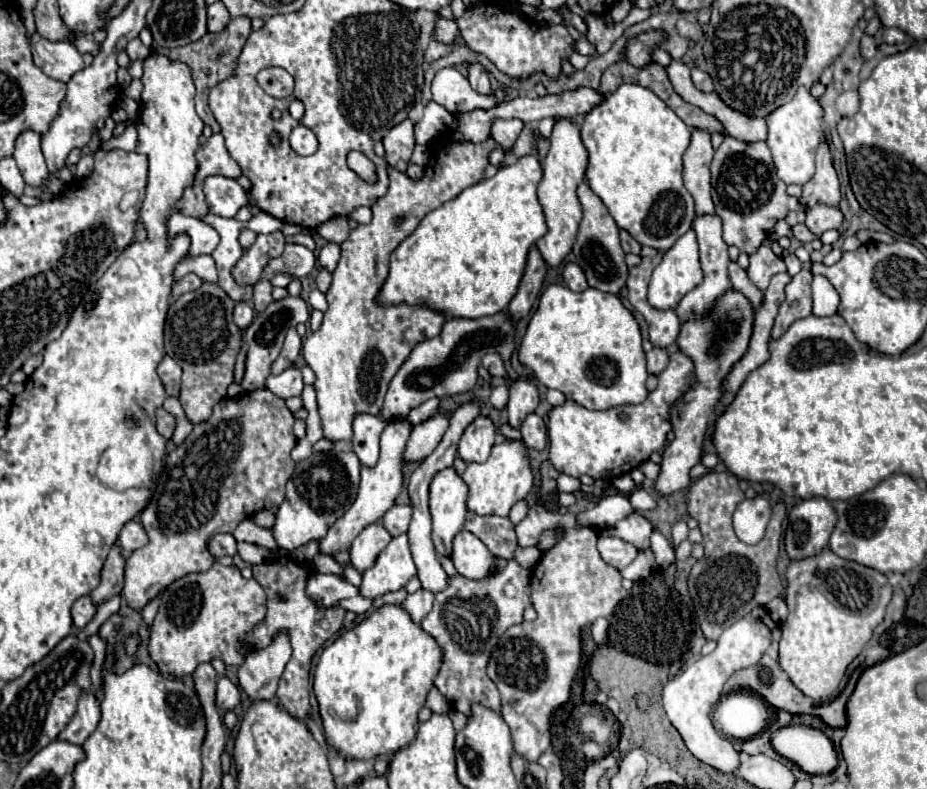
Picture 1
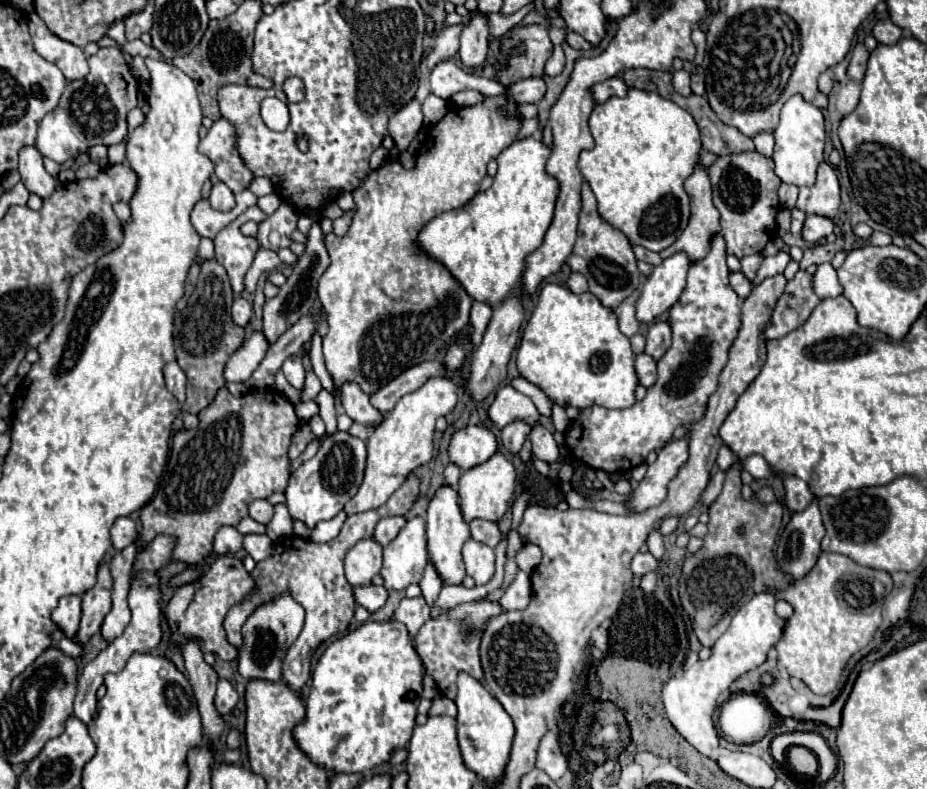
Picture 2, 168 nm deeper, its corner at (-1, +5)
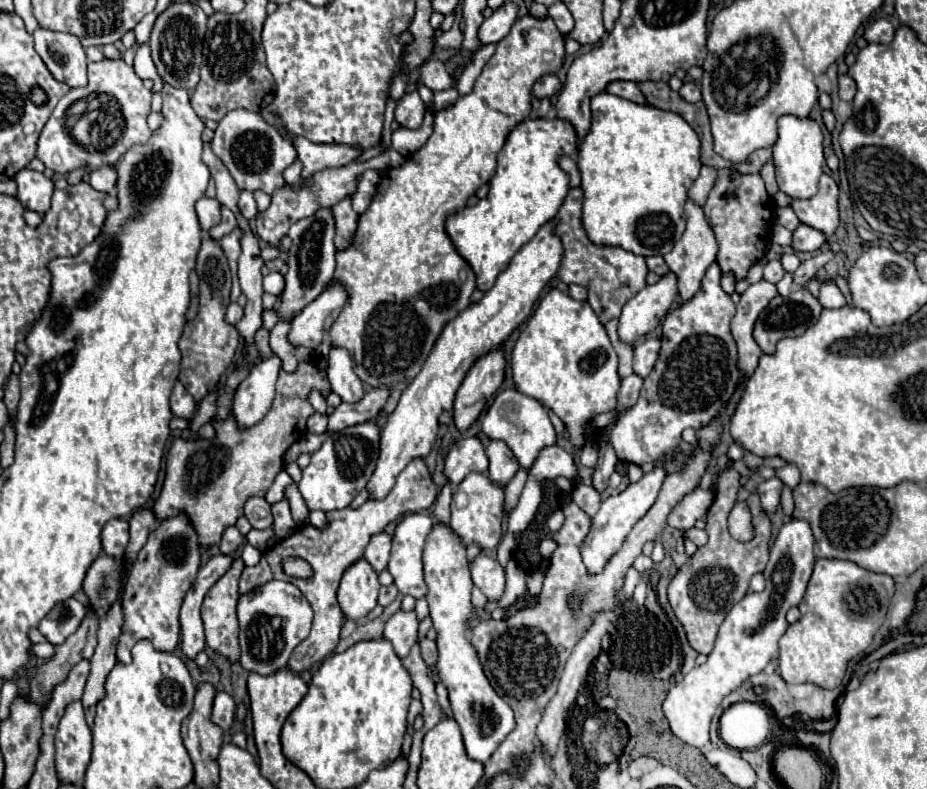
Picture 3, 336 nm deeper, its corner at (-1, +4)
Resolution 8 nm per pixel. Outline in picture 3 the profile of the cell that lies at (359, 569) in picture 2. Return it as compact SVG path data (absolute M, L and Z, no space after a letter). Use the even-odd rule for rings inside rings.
M364 559L356 561L350 569L346 569L338 587L338 605L344 613L344 619L364 619L376 607L378 589L378 575Z

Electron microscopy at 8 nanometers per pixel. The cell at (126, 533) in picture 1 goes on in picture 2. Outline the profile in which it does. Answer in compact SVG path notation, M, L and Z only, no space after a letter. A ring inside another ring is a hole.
M118 518L112 526L112 544L116 550L122 550L124 546L128 546L128 542L132 542L132 538L136 538L138 528L136 522L132 518Z

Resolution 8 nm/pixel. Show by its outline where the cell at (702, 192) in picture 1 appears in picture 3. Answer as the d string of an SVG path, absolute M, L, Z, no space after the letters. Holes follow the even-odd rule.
M686 201L686 231L684 231L682 239L674 245L672 253L664 255L664 261L666 261L668 269L676 275L678 295L682 297L682 301L688 301L688 299L692 299L692 297L698 293L700 281L702 281L706 269L708 269L708 267L714 263L714 259L716 259L716 251L718 251L718 243L716 243L716 237L714 237L712 227L710 227L708 221L704 219L702 207L694 205L692 201Z

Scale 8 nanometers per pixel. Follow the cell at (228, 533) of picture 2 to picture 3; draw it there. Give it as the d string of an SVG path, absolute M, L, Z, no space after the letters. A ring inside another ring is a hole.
M228 527L222 535L222 541L220 541L220 551L230 555L230 553L236 553L240 549L240 545L244 545L244 535L236 529L236 527Z

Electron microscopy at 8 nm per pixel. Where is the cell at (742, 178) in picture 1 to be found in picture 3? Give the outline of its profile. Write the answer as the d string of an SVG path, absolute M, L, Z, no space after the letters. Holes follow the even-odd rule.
M718 169L718 179L704 205L704 217L714 229L718 241L716 263L724 275L732 273L736 281L746 279L748 269L766 255L768 231L772 225L772 205L774 201L768 197L760 175L734 177L730 169Z

